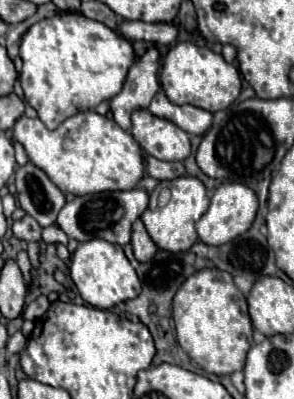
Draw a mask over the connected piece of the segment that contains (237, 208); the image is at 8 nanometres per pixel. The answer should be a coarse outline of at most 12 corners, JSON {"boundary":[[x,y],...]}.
{"boundary":[[223,182],[197,222],[199,240],[221,246],[257,214],[249,186]]}

